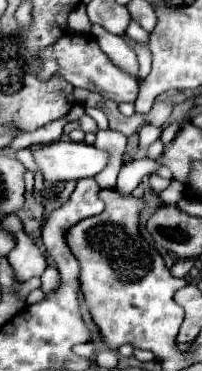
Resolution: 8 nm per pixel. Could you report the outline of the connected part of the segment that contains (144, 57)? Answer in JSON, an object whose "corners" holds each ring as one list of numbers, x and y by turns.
{"corners":[[122,35,126,39,128,45,132,45,132,49,136,51,138,55,138,61,140,61,140,81,144,81,144,77,150,73,150,65,152,65,152,51,148,45,142,45,142,43,132,43,132,39,128,39,128,35]]}

